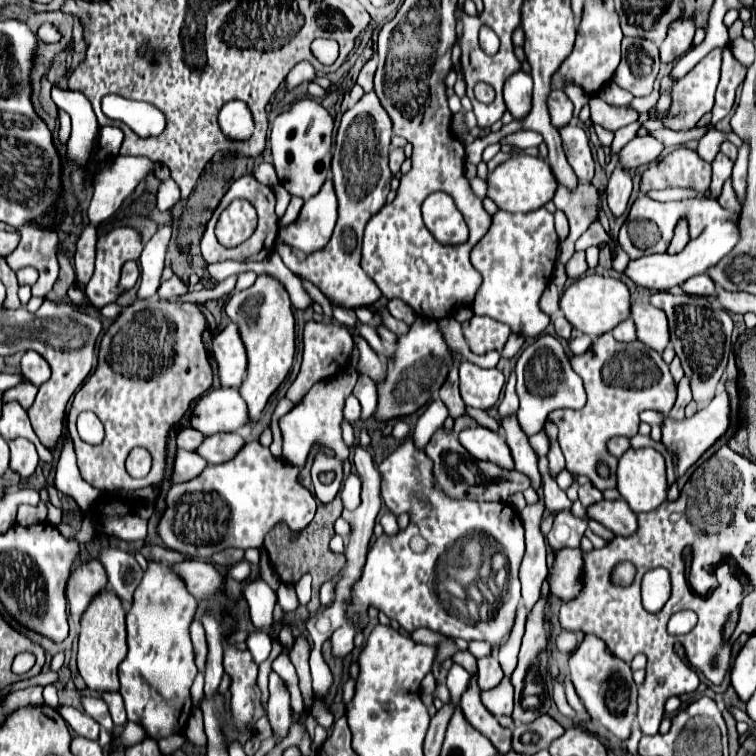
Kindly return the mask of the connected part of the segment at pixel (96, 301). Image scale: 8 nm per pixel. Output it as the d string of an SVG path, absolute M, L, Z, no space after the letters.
M121 227L99 237L95 273L85 287L93 307L105 307L119 297L119 271L125 261L141 255L141 237L135 229Z

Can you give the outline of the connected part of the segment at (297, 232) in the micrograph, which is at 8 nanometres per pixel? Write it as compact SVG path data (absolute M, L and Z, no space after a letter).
M329 175L321 191L305 201L297 221L291 223L287 229L281 229L277 239L309 255L311 251L319 251L329 243L335 221L337 221L337 197L333 189L333 179Z

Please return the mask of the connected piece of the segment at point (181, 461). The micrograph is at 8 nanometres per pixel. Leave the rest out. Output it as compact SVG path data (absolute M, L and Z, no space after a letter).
M179 449L179 451L175 453L173 471L171 471L171 481L173 481L173 483L189 481L189 479L197 477L205 467L207 467L205 459L201 459L201 457L195 455L193 451L183 451L183 449Z

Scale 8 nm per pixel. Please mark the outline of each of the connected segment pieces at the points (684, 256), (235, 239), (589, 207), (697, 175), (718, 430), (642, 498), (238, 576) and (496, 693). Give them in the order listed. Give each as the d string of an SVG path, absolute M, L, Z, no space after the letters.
M725 221L721 225L719 231L711 231L707 233L707 229L693 241L687 243L687 247L677 253L677 255L669 255L669 253L657 253L657 255L647 255L647 257L639 257L629 261L625 275L639 287L645 289L653 289L653 291L667 291L675 285L681 285L683 281L687 281L693 275L701 275L707 273L707 269L715 263L719 263L739 241L739 227L731 221Z
M235 199L217 221L217 239L225 247L237 247L253 235L257 227L257 213L245 199Z
M579 183L575 191L559 185L553 195L553 203L557 209L565 211L569 219L569 239L581 237L581 233L597 221L597 207L599 207L599 193L589 183Z
M679 147L673 153L653 161L649 169L641 175L641 191L685 187L697 193L709 189L711 165L699 157L695 149Z
M725 391L717 393L707 407L703 407L689 419L673 421L667 417L661 427L663 429L663 447L677 457L677 475L681 477L715 443L715 439L719 439L727 431L727 427L729 427L729 397Z
M653 447L627 449L617 463L617 491L629 503L635 513L645 513L657 509L667 499L667 479L665 479L665 457Z
M242 560L234 566L231 566L228 576L239 582L245 582L249 580L251 577L251 568L249 562Z
M505 677L495 689L481 691L481 703L497 719L503 715L511 715L511 711L513 711L513 687L509 683L509 677Z

